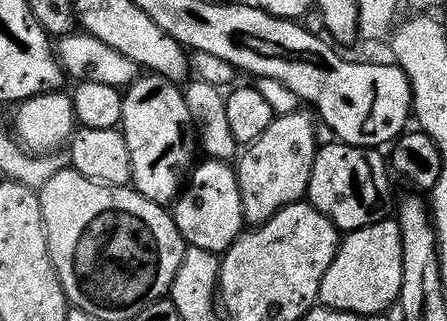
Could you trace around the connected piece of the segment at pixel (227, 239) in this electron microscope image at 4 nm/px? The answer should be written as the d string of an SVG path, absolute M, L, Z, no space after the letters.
M204 158L201 161L187 173L186 183L170 211L185 245L222 254L240 237L245 227L236 169L227 160Z

